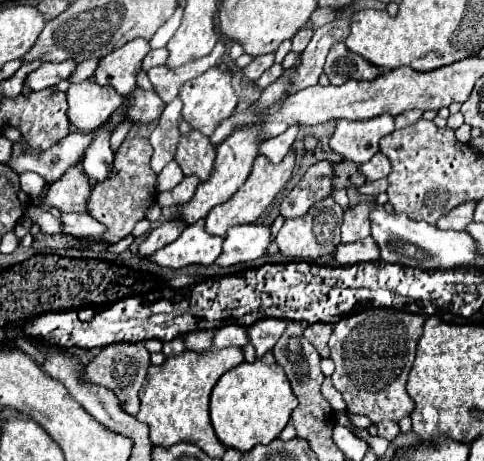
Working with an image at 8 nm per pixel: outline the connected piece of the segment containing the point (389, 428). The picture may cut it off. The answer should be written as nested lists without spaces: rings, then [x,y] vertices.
[[[382,421],[376,427],[378,427],[378,437],[384,437],[388,441],[394,441],[394,437],[400,433],[400,427],[396,421]]]

